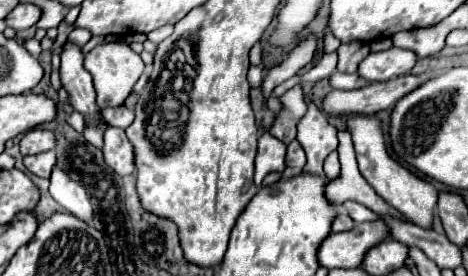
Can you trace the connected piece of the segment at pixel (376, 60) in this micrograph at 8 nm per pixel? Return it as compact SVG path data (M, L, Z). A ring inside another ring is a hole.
M390 47L386 51L370 53L358 69L360 77L366 77L370 83L374 81L388 81L400 75L410 73L410 69L416 65L418 57L414 51Z

